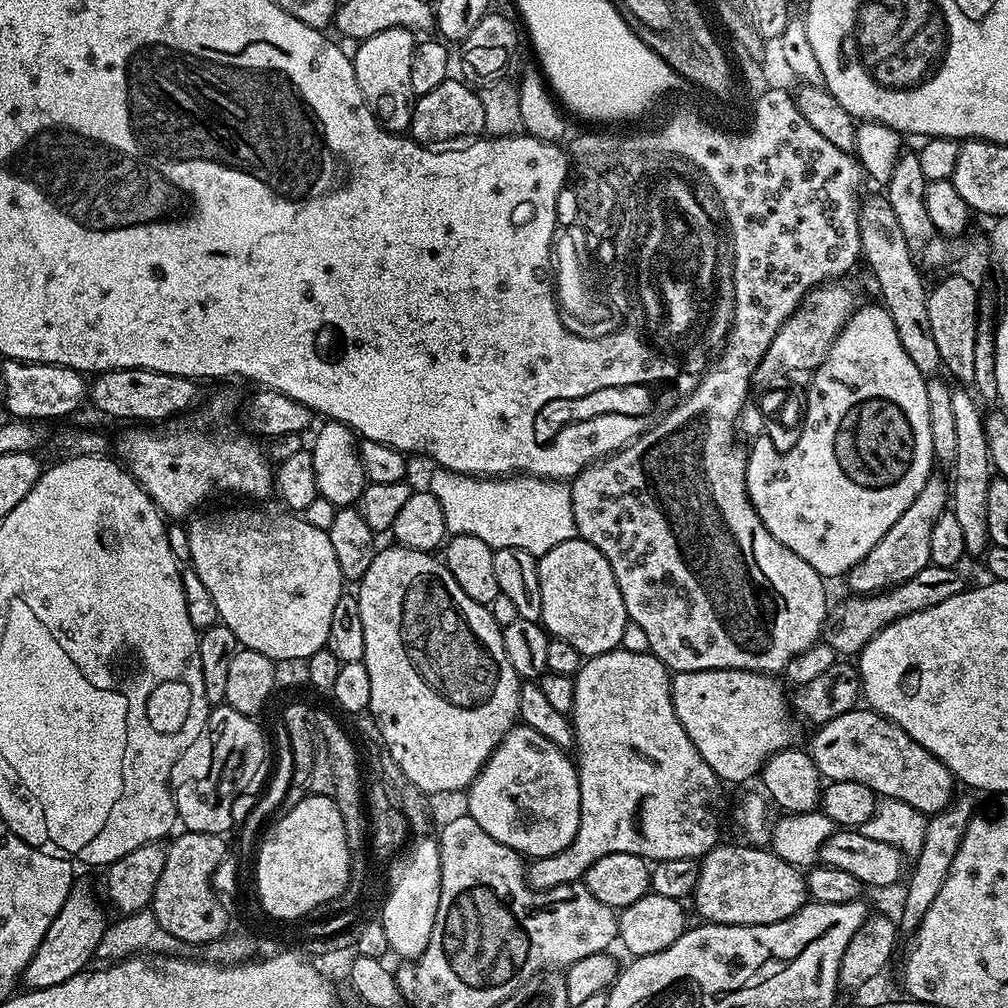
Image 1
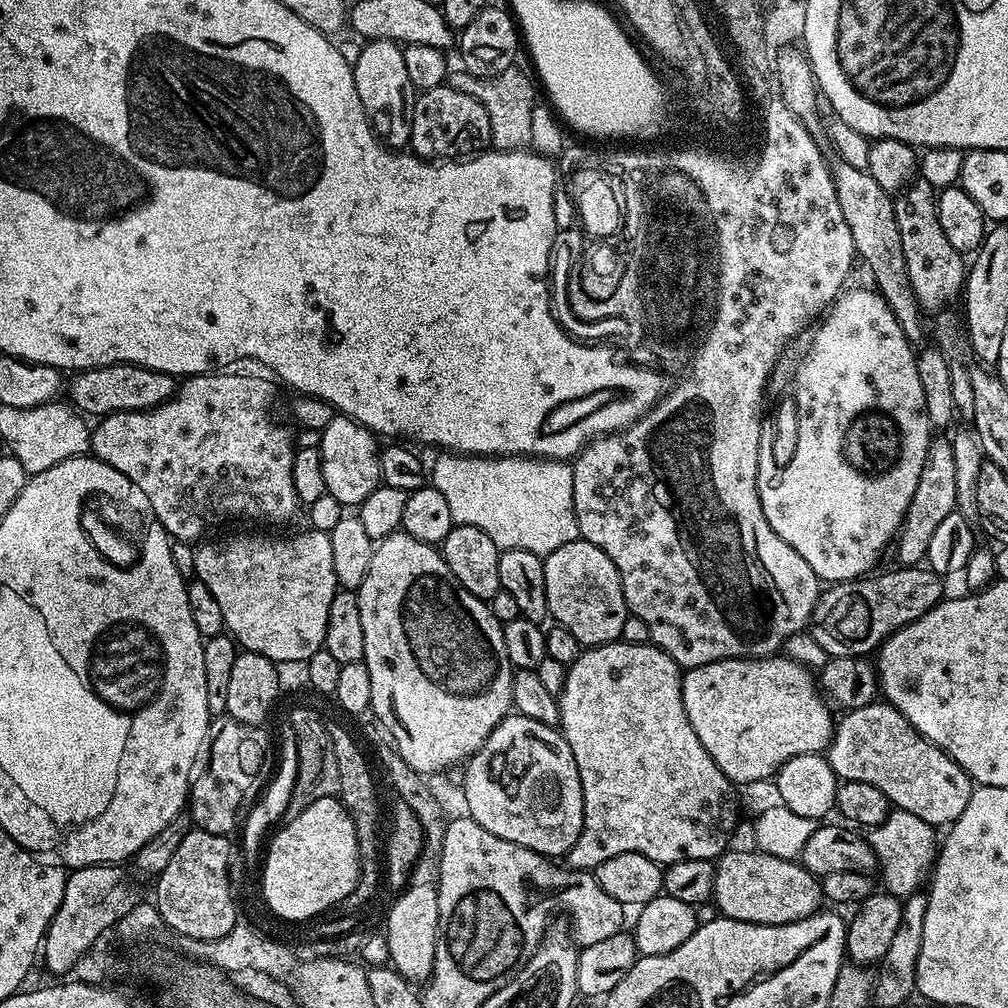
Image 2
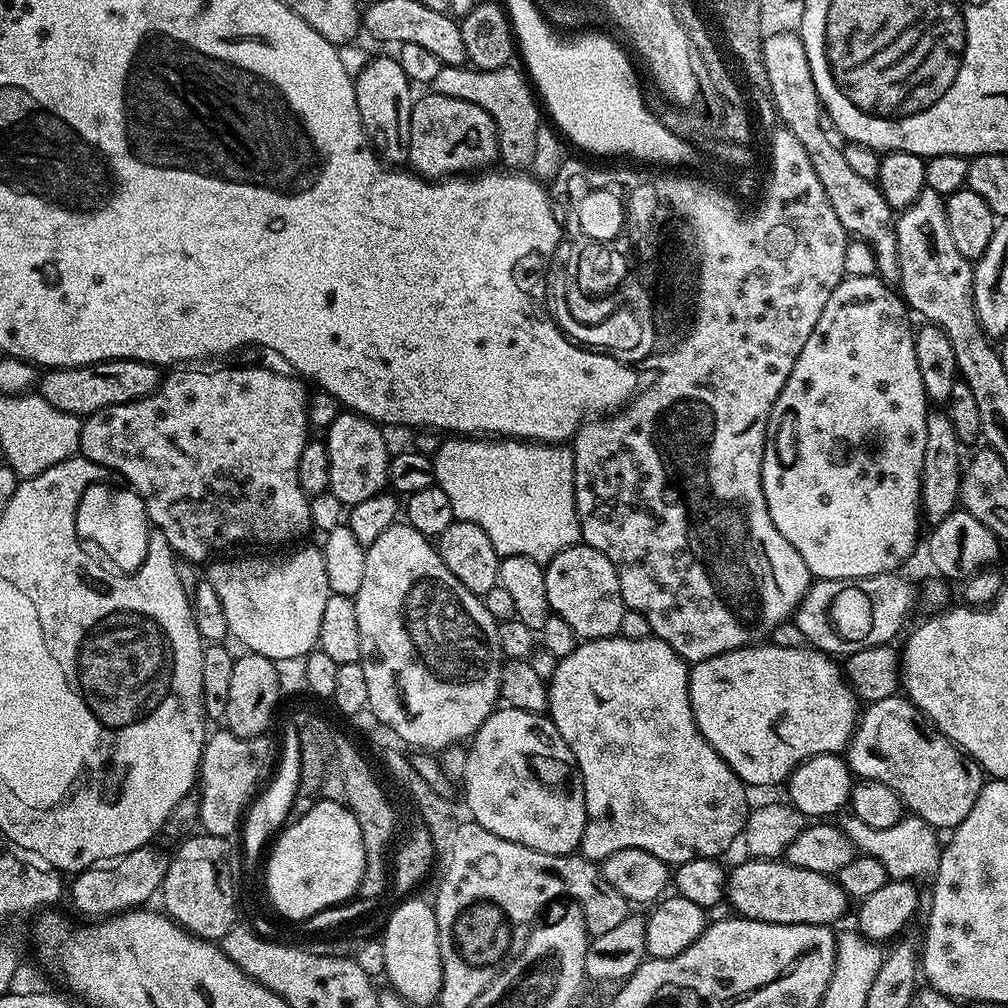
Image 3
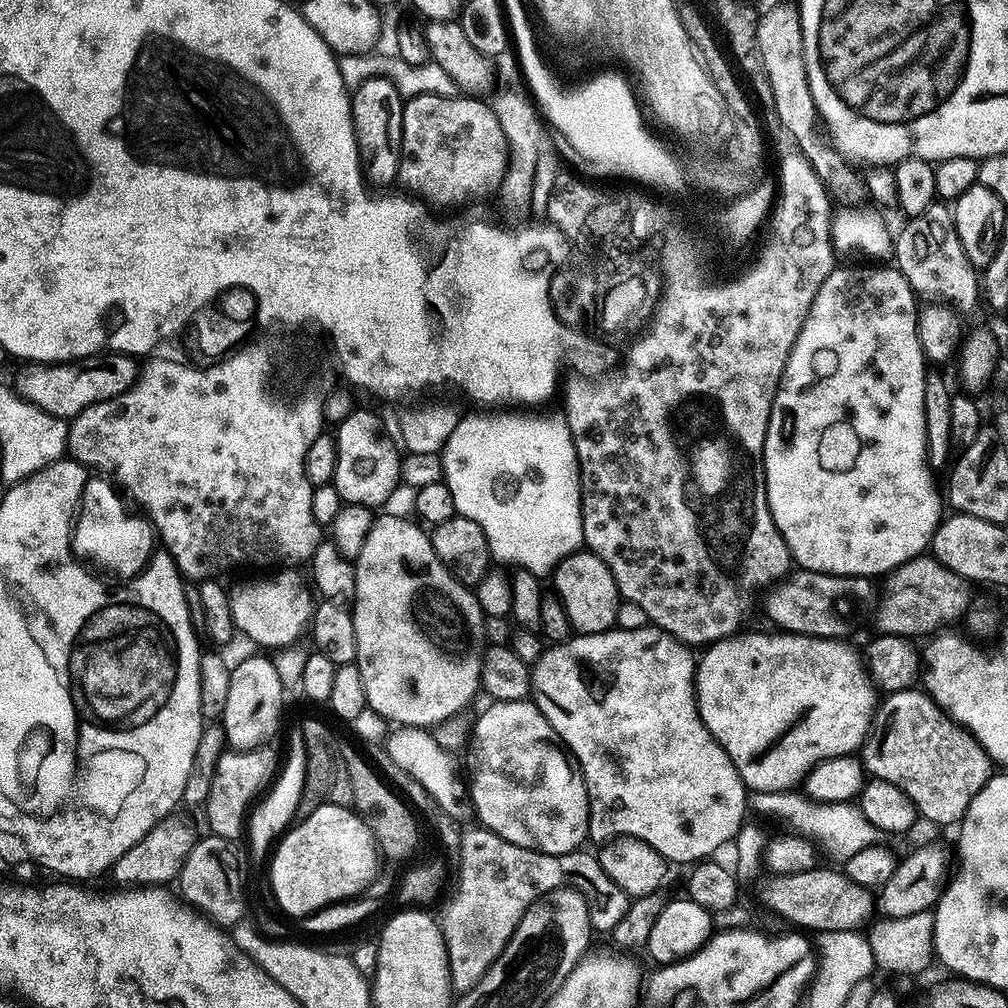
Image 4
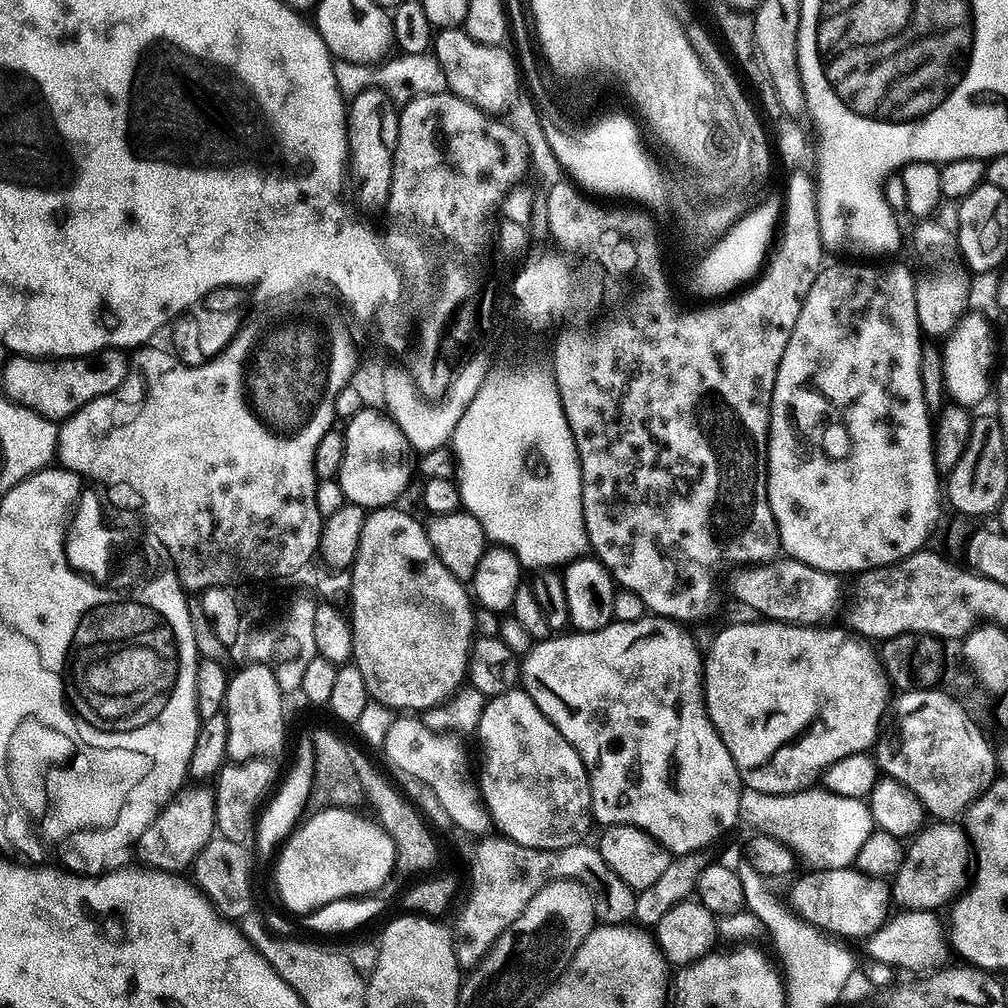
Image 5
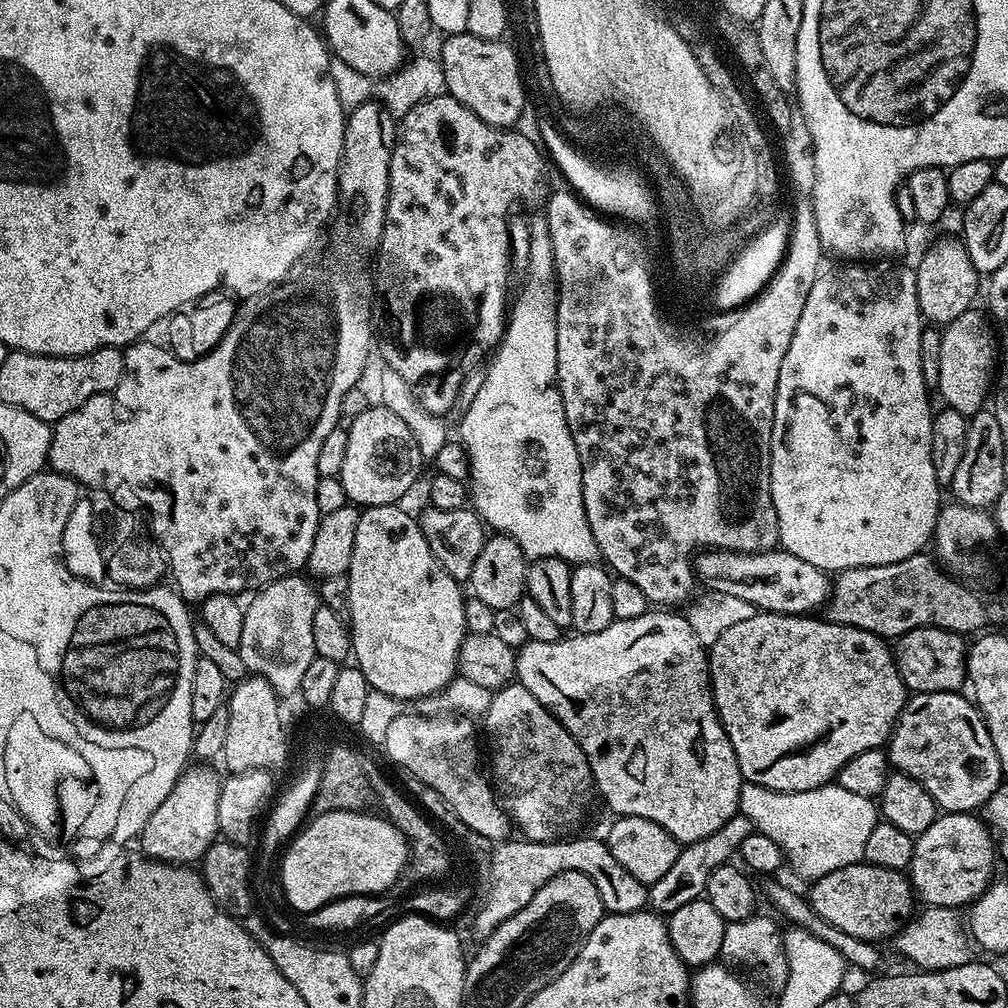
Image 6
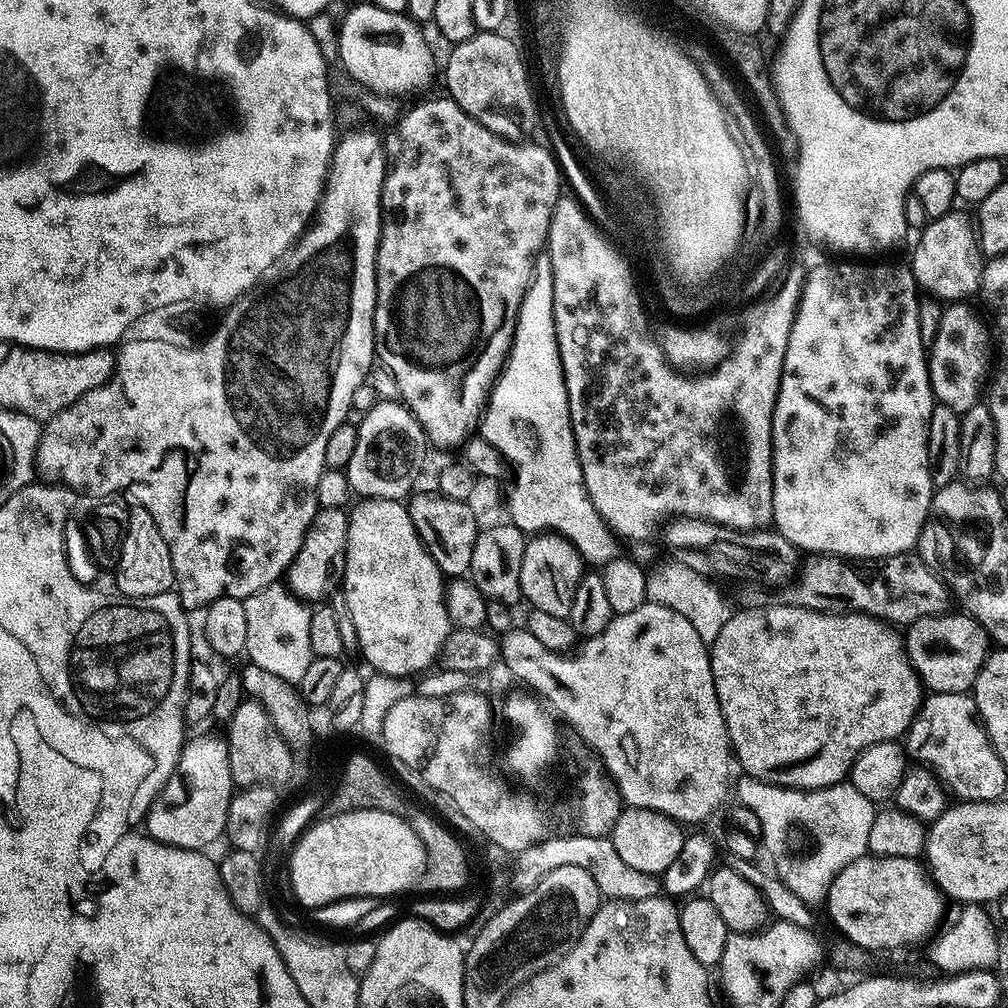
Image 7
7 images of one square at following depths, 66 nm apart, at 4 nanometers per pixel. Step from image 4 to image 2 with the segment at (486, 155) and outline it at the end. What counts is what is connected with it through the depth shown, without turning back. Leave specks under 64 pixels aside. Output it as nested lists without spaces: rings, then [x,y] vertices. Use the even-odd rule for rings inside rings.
[[[449,86],[421,91],[411,105],[410,148],[421,158],[467,158],[491,145],[491,124],[486,110],[471,97]]]

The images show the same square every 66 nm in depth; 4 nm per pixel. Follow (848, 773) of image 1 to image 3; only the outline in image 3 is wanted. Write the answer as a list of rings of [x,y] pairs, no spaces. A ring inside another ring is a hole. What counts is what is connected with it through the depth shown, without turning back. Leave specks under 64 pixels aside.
[[[903,695],[882,698],[868,704],[859,713],[856,728],[846,749],[846,763],[853,777],[860,780],[877,780],[882,786],[890,786],[911,815],[922,818],[937,830],[951,830],[959,826],[970,814],[981,788],[986,783],[985,773],[979,764],[968,759],[956,745],[935,730],[929,730],[920,711]]]

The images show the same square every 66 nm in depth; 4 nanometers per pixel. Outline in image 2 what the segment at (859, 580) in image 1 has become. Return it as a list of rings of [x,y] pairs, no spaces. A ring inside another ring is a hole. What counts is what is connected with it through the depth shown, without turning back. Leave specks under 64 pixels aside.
[[[929,439],[928,449],[926,450],[926,462],[922,462],[922,474],[918,474],[918,486],[914,489],[914,498],[910,498],[910,506],[904,515],[904,521],[900,523],[900,531],[896,533],[894,549],[896,556],[900,559],[899,563],[904,566],[916,566],[927,557],[930,537],[934,535],[934,529],[946,518],[946,514],[957,511],[956,498],[958,496],[955,479],[957,468],[954,467],[954,450],[952,449],[951,439],[936,440]]]

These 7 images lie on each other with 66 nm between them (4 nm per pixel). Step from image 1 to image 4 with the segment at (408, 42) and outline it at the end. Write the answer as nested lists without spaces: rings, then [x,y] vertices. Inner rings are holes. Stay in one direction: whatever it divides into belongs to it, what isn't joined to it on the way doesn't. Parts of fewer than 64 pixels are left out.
[[[381,74],[362,82],[351,93],[350,99],[356,141],[360,147],[361,157],[366,161],[367,179],[373,185],[388,186],[391,180],[397,179],[400,170],[400,154],[394,147],[394,132],[392,136],[392,116],[399,117],[402,112],[400,91],[392,80]]]

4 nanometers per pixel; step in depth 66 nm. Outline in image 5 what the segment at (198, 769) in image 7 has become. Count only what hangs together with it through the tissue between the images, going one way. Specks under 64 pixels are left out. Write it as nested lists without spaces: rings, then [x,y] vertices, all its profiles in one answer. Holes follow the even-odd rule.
[[[208,786],[200,790],[179,793],[154,818],[149,828],[144,829],[134,845],[134,852],[143,867],[158,873],[180,874],[195,860],[201,850],[213,839],[216,832],[216,797]],[[164,852],[168,860],[164,860]],[[184,868],[184,869],[183,869]]]

